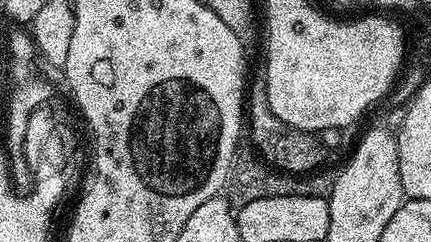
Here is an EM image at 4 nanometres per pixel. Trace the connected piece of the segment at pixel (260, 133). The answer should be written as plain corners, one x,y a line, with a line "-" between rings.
256,73
256,76
251,76
250,86
246,91
246,127
252,130
251,146
255,148
261,155
261,158
266,160
269,164
276,167
277,170
293,173
296,175
303,175
311,173
317,169
323,168
324,163
324,143
319,134
310,131
299,131
290,125
286,125
286,121
282,121
282,117
274,117
274,109
270,109
268,104
268,90
266,89
266,81
263,74

